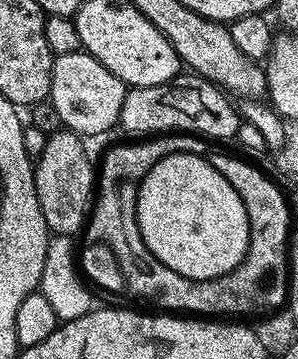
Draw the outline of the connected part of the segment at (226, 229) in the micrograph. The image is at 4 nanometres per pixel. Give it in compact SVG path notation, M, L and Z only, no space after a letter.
M170 154L165 156L165 160L157 160L157 164L153 164L153 168L149 170L149 176L145 176L145 180L141 182L137 196L137 224L141 228L141 236L145 240L145 244L149 244L149 252L153 252L153 256L157 256L157 260L161 260L161 264L165 264L165 268L173 268L173 272L181 272L181 276L189 276L198 282L210 278L220 278L236 270L243 262L243 257L247 254L251 243L251 221L245 212L245 204L241 200L237 188L233 188L233 184L229 184L229 180L225 180L222 169L216 163L214 166L203 154Z

